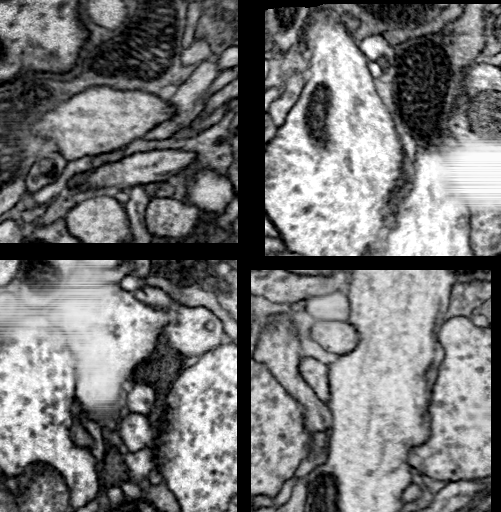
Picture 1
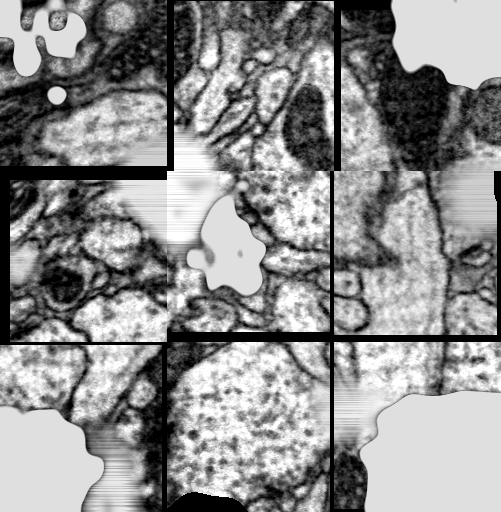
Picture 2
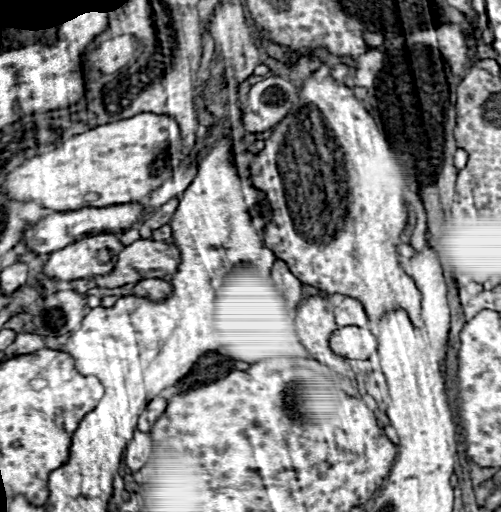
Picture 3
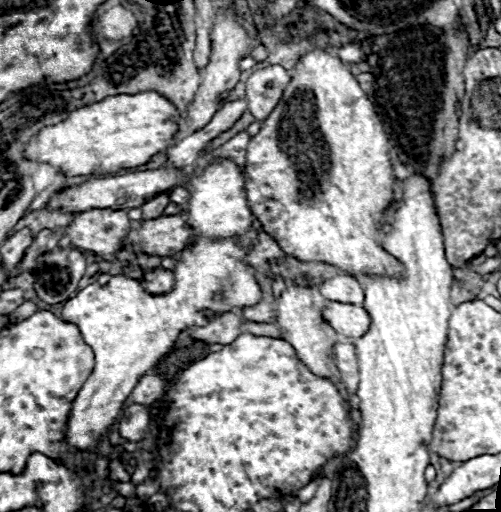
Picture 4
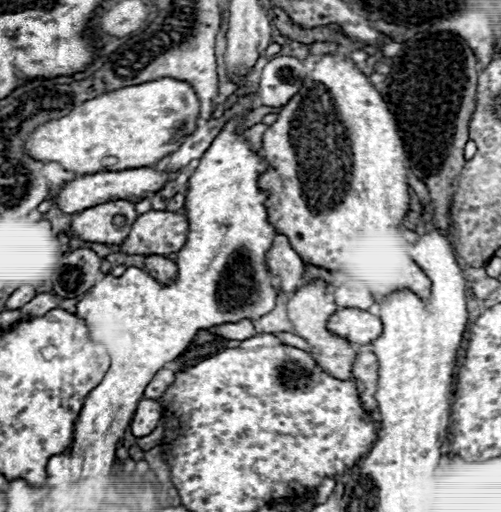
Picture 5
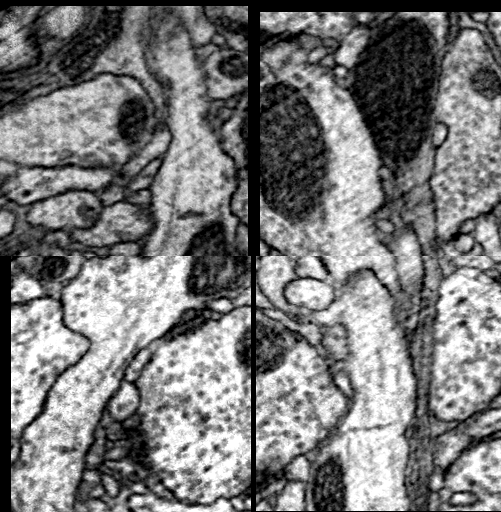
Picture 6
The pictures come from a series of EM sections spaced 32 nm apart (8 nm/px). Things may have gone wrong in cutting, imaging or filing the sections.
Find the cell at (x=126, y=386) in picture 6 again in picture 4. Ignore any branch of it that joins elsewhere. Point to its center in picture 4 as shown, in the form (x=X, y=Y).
(x=136, y=420)

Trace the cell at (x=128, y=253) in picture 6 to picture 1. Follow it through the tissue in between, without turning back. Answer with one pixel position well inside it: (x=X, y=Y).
(x=154, y=297)

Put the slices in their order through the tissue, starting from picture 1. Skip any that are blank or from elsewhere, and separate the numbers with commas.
1, 2, 4, 5, 3, 6

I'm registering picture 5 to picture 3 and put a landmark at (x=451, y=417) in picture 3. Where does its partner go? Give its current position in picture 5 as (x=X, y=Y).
(x=447, y=409)

